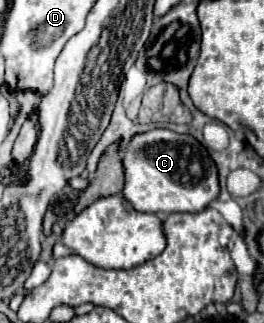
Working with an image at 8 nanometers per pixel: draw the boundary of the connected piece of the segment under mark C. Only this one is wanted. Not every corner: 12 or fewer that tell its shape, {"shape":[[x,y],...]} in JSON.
{"shape":[[172,130],[134,134],[124,198],[138,212],[216,200],[208,150]]}

